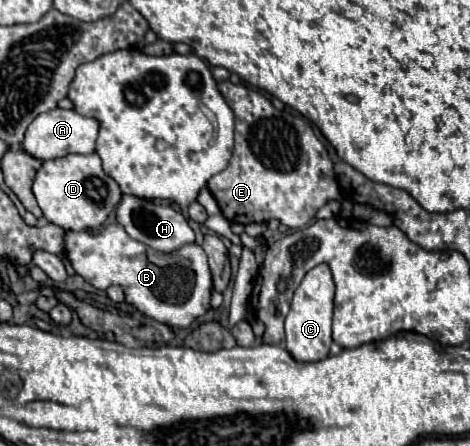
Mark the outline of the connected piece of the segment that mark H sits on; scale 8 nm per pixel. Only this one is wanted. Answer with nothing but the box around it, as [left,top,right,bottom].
[117,194,195,252]

